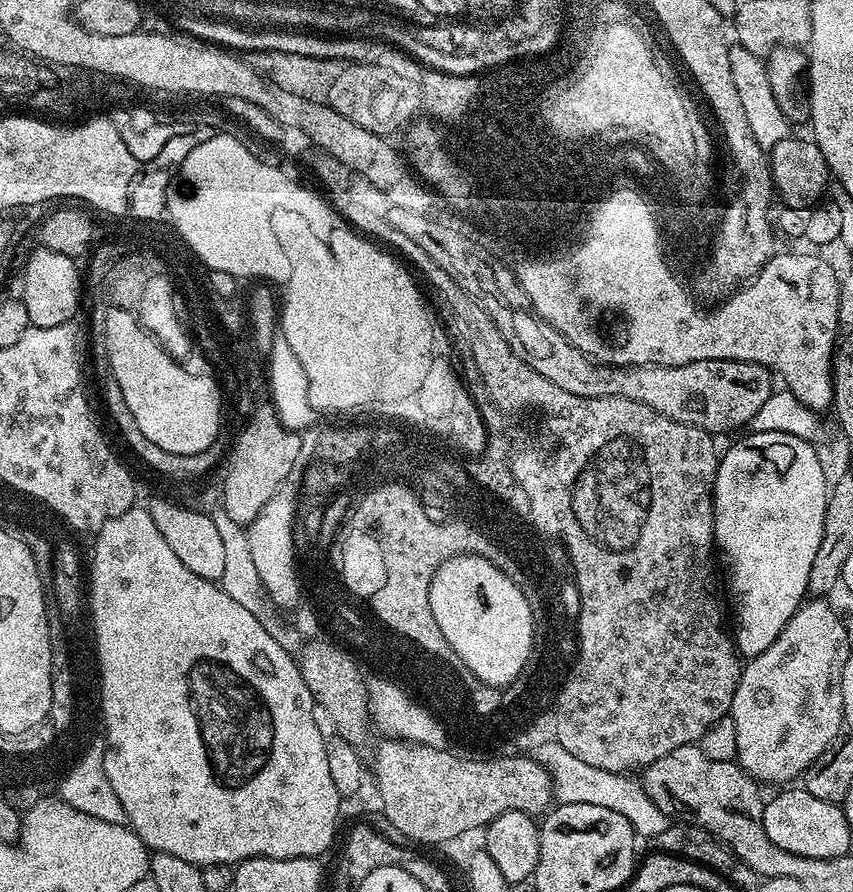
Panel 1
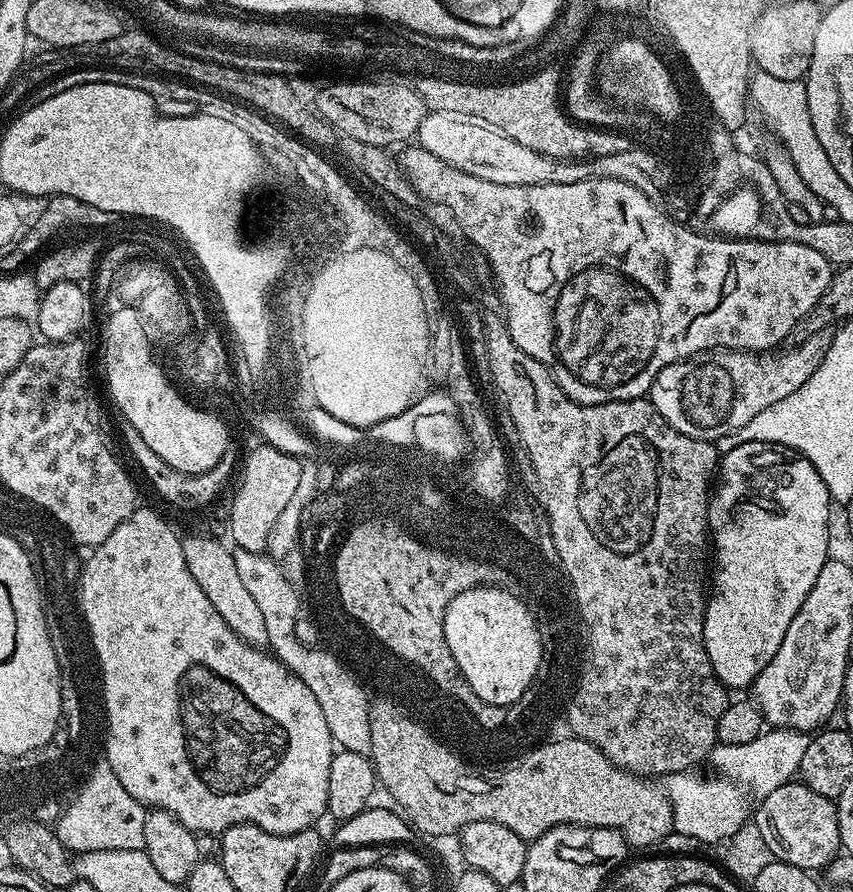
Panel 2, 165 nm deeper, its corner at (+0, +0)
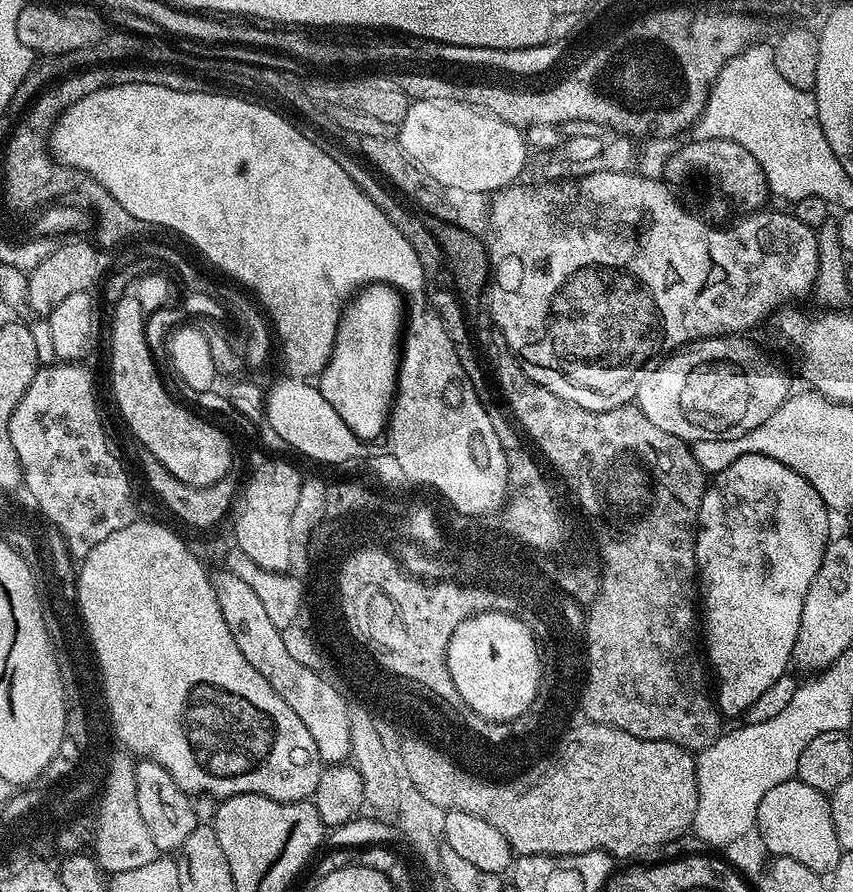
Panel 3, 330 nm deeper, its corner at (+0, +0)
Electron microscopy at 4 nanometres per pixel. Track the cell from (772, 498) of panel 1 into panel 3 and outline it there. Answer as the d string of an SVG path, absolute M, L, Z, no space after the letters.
M746 454L738 458L738 462L726 466L726 470L715 473L713 480L716 481L713 484L711 481L704 489L700 507L700 523L696 525L696 571L698 584L702 589L702 640L706 645L707 663L711 671L712 668L716 671L716 680L720 683L717 688L715 685L714 699L725 717L738 716L740 718L745 715L750 706L754 706L754 702L770 686L774 685L774 682L778 682L778 678L786 675L789 671L788 663L793 663L798 626L802 622L802 606L806 602L806 590L810 590L810 582L814 582L818 574L818 566L822 562L824 552L828 549L829 508L822 502L814 486L806 482L806 478L790 470L790 466L782 466L782 462L774 458L766 458L762 454Z

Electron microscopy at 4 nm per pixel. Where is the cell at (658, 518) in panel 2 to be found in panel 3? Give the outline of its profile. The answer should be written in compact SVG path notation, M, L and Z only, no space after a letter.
M496 334L493 335L493 337L492 368L490 364L490 372L494 377L494 384L496 380L497 386L500 387L501 394L504 395L505 402L508 403L510 407L512 407L512 412L514 415L516 415L517 421L515 420L515 423L519 425L519 427L522 429L523 435L527 437L529 441L531 441L530 439L533 440L531 443L538 449L539 455L541 457L555 461L555 465L561 480L568 480L570 482L570 490L572 491L573 497L578 502L582 502L582 510L590 516L591 525L593 527L592 538L597 539L602 545L606 545L610 548L610 558L613 563L608 570L608 579L605 581L604 594L603 596L600 596L599 605L597 605L595 612L592 613L591 658L595 668L594 673L592 674L592 684L590 685L588 694L585 695L587 713L589 713L591 717L595 717L596 720L602 720L606 725L614 726L618 730L634 732L634 738L642 738L643 740L657 740L658 742L674 742L678 746L682 746L685 748L685 750L693 754L702 751L703 748L709 748L709 746L713 744L713 742L715 742L716 739L718 739L718 737L722 734L722 727L720 728L722 713L714 699L713 693L710 691L710 684L708 688L707 682L704 681L704 668L706 672L706 664L702 659L701 645L698 643L698 573L696 571L696 525L700 523L700 507L702 506L702 498L704 497L704 489L706 487L706 473L702 470L702 466L698 466L698 462L694 458L689 441L674 438L674 434L666 434L666 430L658 430L658 426L654 426L654 422L650 422L650 418L646 418L646 414L642 414L642 410L637 408L635 403L623 404L622 406L618 406L609 412L591 412L590 410L582 410L582 406L574 406L570 402L566 402L562 398L558 398L558 394L552 394L550 390L546 390L546 386L542 386L538 382L531 380L531 378L528 376L525 365L521 363L521 361L512 351L510 351L510 349L508 349L508 344L505 342L503 336Z

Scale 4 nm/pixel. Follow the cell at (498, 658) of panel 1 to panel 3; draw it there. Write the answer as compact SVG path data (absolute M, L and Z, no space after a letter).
M478 614L466 618L450 638L448 669L450 678L460 695L460 703L469 712L477 712L483 720L514 721L534 702L538 689L538 675L532 659L531 641L520 624L509 618L489 618Z

